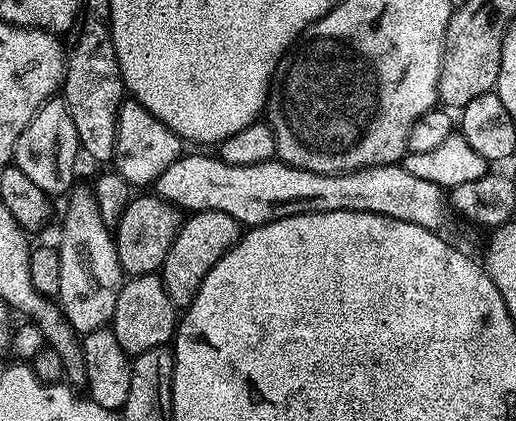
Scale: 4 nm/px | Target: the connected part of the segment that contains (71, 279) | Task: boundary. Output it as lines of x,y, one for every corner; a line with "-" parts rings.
73,187
67,193
68,205
64,208
64,222
68,226
60,232
60,257
62,258
62,286
58,303
64,316
81,334
93,332
111,325
114,306
118,306
118,294
122,290
126,273
118,262
118,250
113,233
98,214
98,202
91,187

